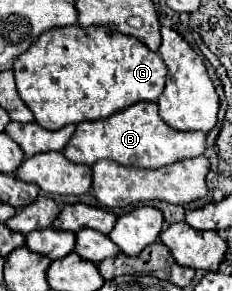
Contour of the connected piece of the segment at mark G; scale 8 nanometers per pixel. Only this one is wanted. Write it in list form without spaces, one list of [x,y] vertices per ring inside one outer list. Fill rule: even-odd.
[[[106,27],[50,29],[16,59],[16,87],[22,101],[44,129],[110,117],[138,101],[158,101],[164,91],[166,65],[158,53],[130,35]]]

